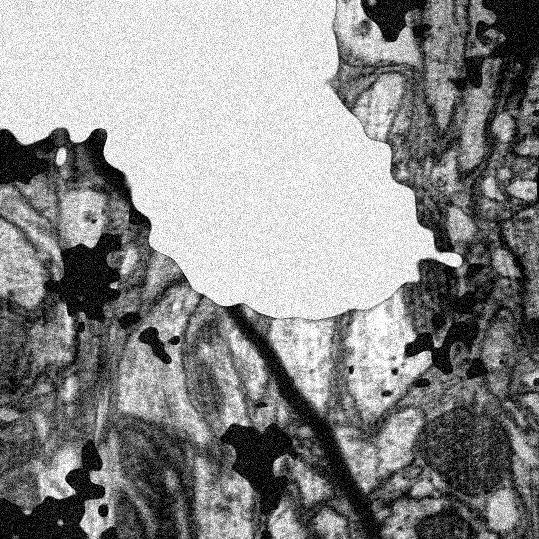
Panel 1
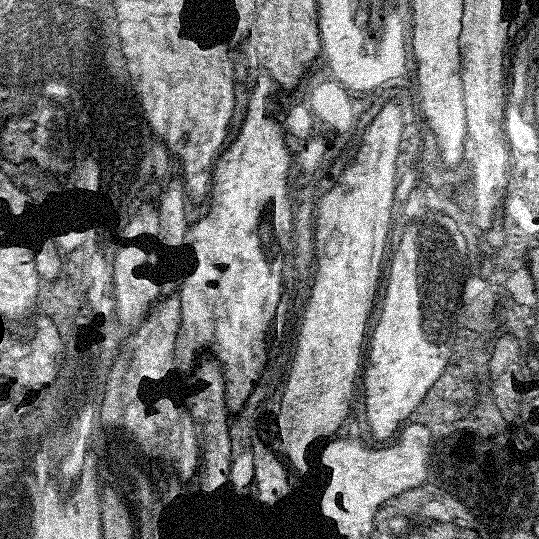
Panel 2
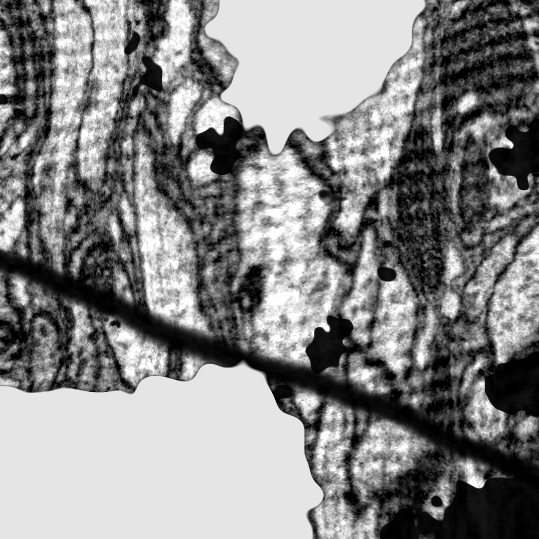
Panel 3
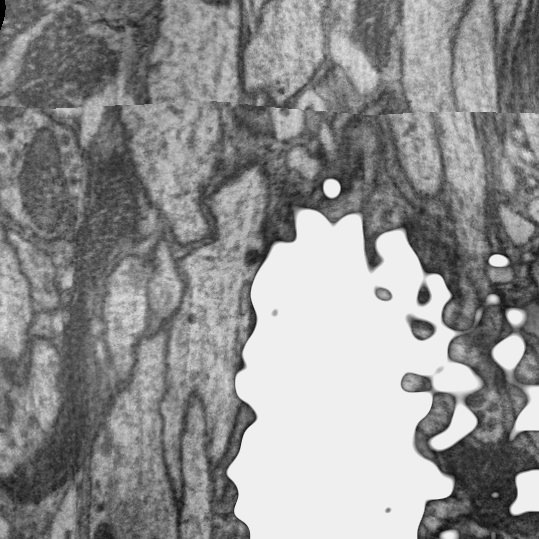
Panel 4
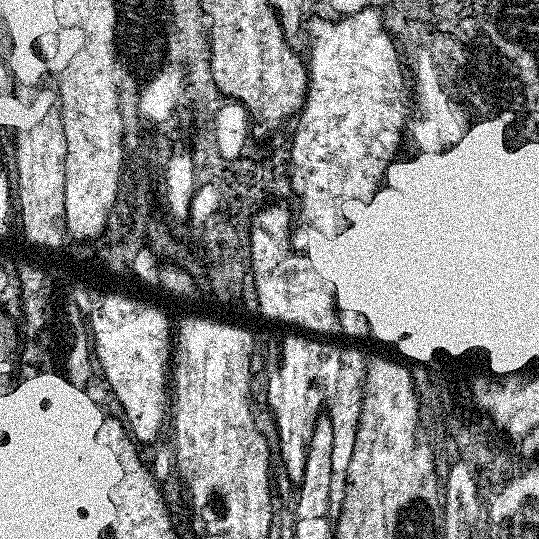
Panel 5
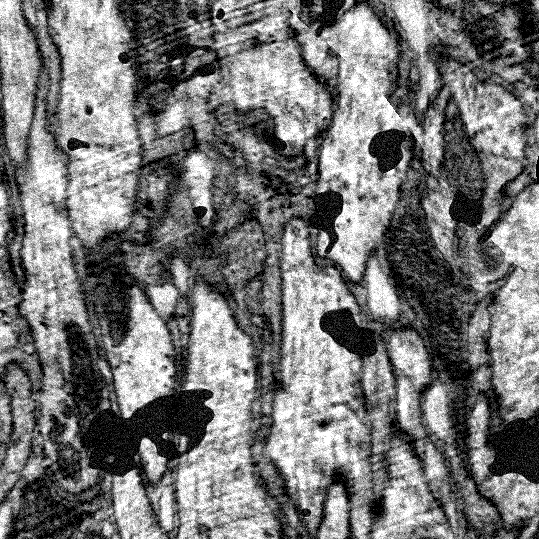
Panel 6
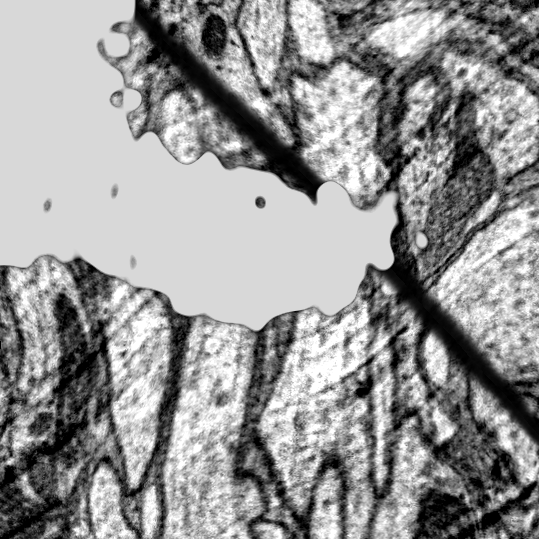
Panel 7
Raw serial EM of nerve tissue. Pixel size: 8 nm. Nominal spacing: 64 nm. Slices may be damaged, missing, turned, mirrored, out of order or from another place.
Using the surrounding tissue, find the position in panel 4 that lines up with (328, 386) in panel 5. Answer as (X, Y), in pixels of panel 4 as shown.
(196, 400)

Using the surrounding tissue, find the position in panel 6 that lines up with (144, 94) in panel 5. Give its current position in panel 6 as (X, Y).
(164, 100)

